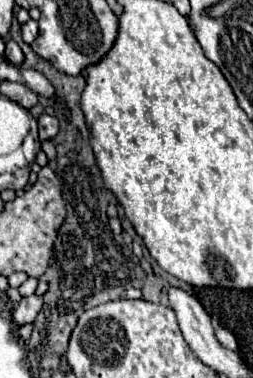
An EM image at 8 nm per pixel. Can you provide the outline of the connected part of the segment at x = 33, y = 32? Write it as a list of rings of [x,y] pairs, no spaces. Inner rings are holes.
[[[30,18],[26,24],[22,24],[22,38],[26,44],[32,44],[36,36],[38,36],[38,22]]]

